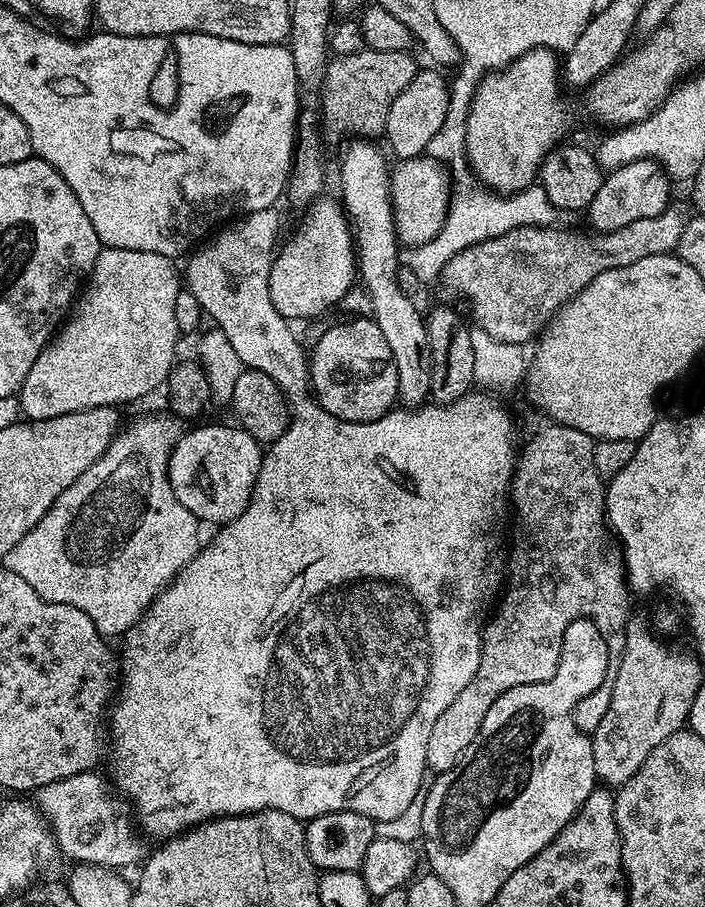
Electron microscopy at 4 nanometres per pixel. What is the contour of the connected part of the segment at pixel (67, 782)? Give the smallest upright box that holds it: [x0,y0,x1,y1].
[34,770,146,870]

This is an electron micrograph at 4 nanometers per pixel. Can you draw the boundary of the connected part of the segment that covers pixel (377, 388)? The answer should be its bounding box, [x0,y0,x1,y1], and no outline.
[310,318,398,424]

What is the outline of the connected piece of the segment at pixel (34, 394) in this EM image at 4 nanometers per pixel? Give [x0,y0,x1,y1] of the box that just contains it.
[18,247,182,420]

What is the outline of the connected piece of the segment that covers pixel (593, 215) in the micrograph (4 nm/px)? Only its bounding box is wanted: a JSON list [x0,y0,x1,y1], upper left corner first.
[586,160,670,232]

